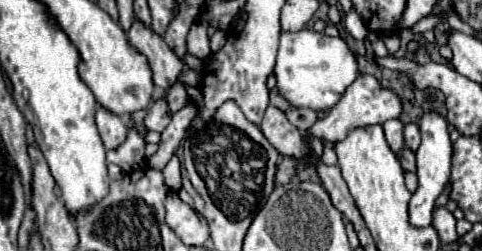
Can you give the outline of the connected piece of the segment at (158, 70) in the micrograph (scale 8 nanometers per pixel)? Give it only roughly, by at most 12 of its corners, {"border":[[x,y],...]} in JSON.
{"border":[[133,21],[129,43],[147,57],[155,87],[175,85],[185,69],[163,37]]}

